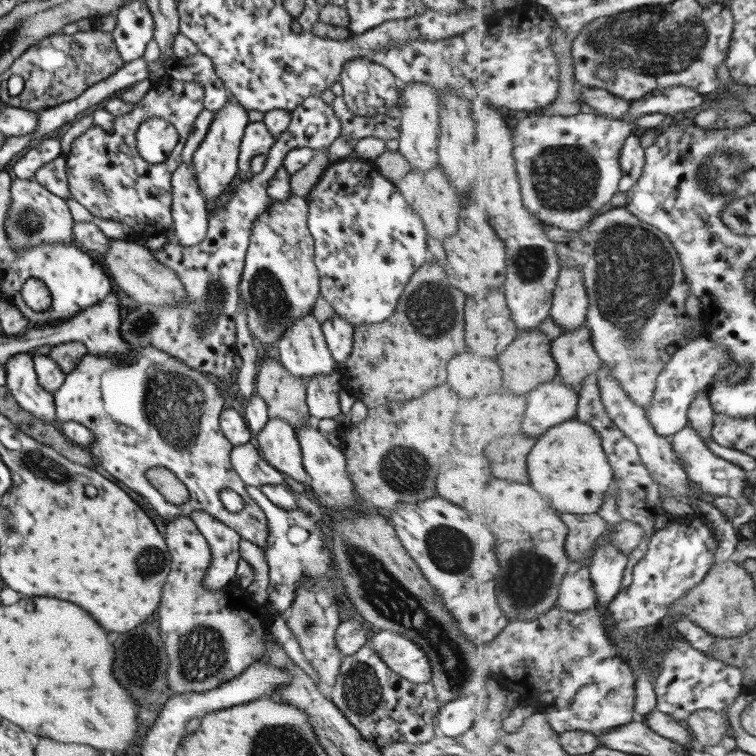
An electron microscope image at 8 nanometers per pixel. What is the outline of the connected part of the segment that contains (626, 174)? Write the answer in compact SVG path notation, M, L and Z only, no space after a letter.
M631 135L622 151L623 179L620 189L627 194L641 180L646 166L646 149L643 148L642 140L637 135Z

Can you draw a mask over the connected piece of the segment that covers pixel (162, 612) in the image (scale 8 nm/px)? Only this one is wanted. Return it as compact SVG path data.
M179 516L179 518L173 518L170 522L166 522L164 540L164 543L167 545L167 550L169 551L170 568L166 576L165 584L163 584L161 604L159 604L157 612L159 612L159 638L161 638L168 663L165 680L167 680L167 686L169 686L168 690L171 692L171 695L179 695L187 692L203 693L215 689L217 686L227 682L227 680L231 680L235 676L238 676L241 672L244 672L251 664L253 664L256 658L260 658L260 656L264 654L264 642L266 642L266 639L262 638L262 634L264 633L264 630L269 629L271 616L268 613L268 610L265 609L261 603L250 599L246 590L237 587L234 582L228 583L220 590L211 590L211 592L203 588L201 581L203 581L205 571L207 571L207 567L209 567L209 563L211 563L211 552L205 538L203 538L203 535L191 522L191 519L185 518L185 516Z

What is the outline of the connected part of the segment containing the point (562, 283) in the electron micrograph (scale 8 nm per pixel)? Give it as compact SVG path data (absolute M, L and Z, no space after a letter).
M562 264L557 285L550 318L563 331L577 330L585 324L590 307L583 272Z

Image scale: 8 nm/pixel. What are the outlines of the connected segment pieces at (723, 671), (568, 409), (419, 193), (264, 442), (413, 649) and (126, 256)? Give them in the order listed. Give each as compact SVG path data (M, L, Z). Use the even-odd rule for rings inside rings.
M687 639L672 640L661 656L657 672L655 691L658 695L659 711L686 724L696 711L710 709L717 713L727 713L741 697L746 674L737 666L730 666L723 660L716 660L694 648Z
M559 376L541 384L535 388L535 392L531 392L523 430L529 436L543 436L553 426L575 419L578 402L579 394L571 390Z
M438 164L427 171L410 170L395 186L401 197L405 199L413 212L415 212L415 215L419 216L427 236L442 241L456 232L458 213L464 205L464 201L459 198L449 185Z
M268 418L255 435L263 460L277 472L293 478L297 484L307 486L311 482L301 462L298 440L294 430L285 420Z
M372 632L367 645L389 671L409 683L428 683L430 665L423 652L411 640L395 632Z
M109 239L109 247L102 254L102 268L110 278L112 285L125 293L139 305L175 305L186 298L184 286L180 284L177 274L167 266L155 260L153 253L138 241L130 239Z

